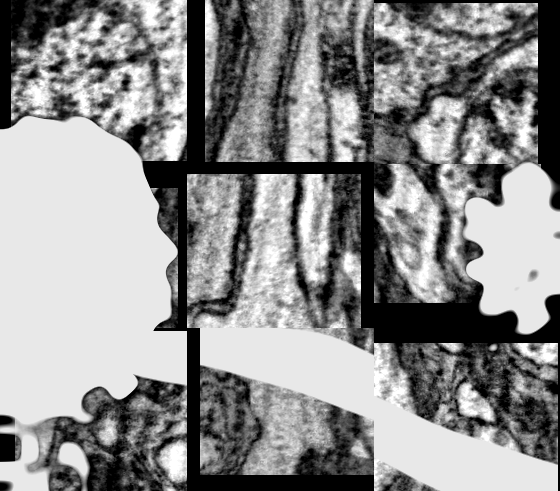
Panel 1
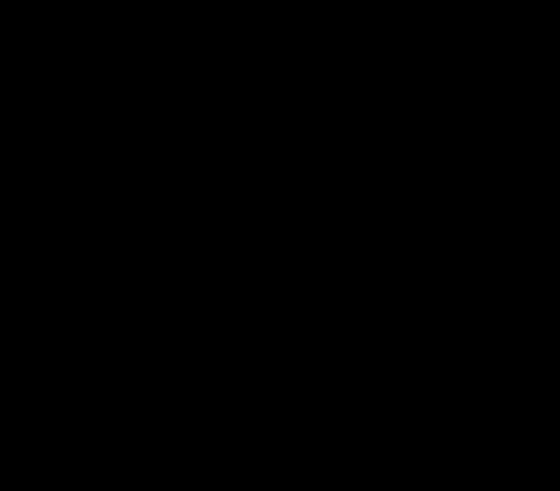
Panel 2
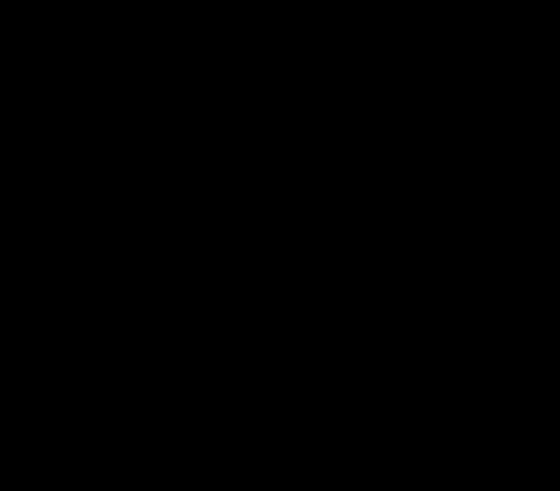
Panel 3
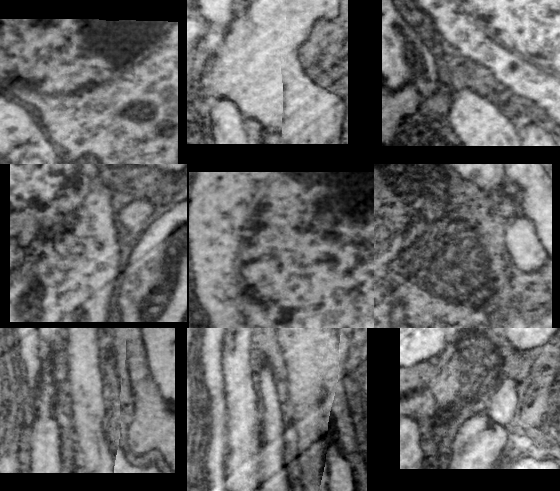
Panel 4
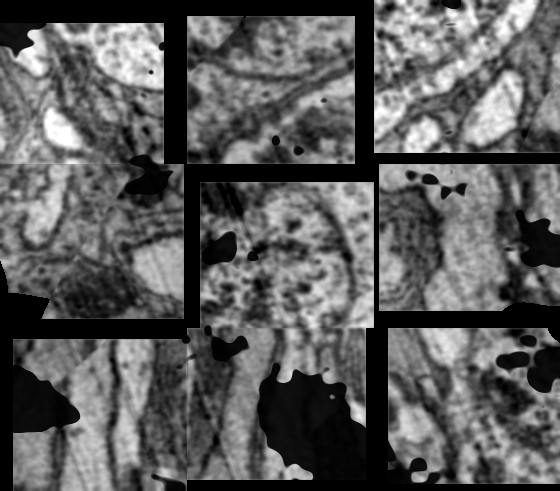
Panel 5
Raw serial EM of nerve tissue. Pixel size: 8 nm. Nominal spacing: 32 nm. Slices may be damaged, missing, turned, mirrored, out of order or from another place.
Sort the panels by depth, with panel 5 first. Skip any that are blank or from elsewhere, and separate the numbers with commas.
5, 1, 4

